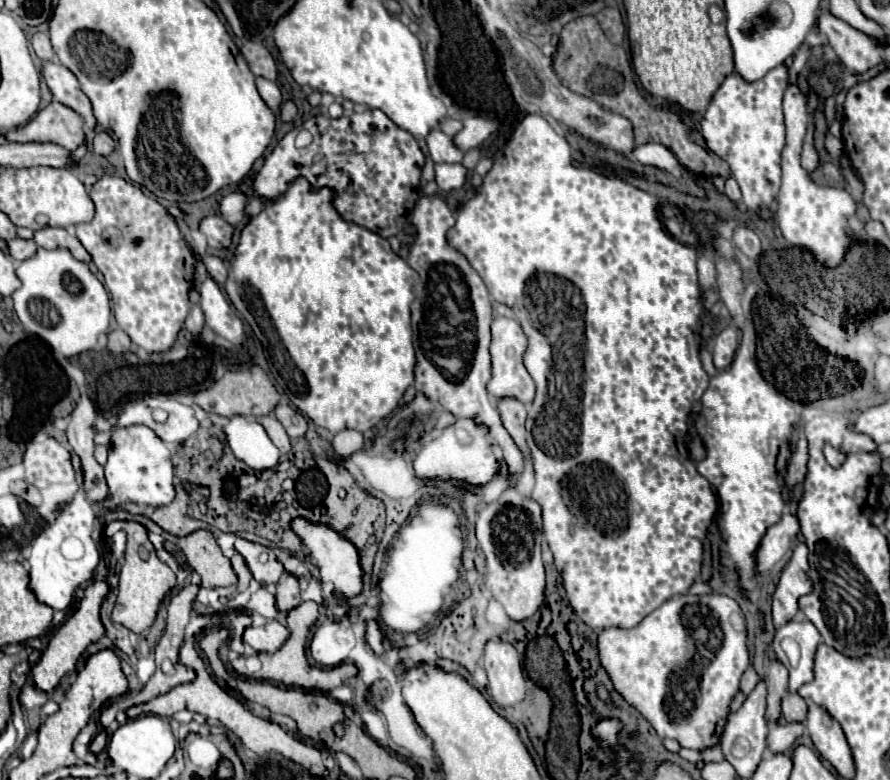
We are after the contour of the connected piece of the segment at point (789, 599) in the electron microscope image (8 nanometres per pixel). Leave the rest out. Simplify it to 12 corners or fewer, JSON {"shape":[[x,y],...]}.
{"shape":[[805,543],[781,573],[773,595],[773,623],[799,613],[799,597],[813,591]]}

